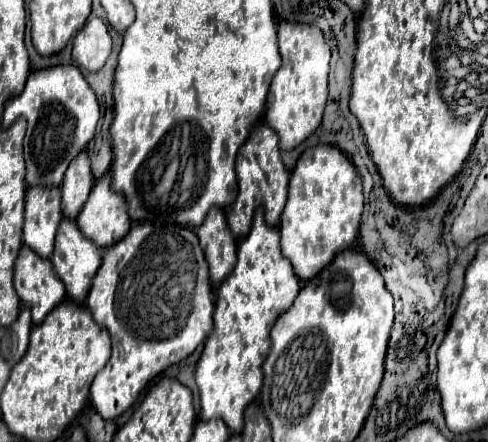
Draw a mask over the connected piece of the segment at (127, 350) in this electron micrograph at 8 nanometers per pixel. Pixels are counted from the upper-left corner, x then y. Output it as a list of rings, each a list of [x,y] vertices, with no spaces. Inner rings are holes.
[[[135,223],[125,239],[103,249],[103,263],[93,277],[87,307],[93,311],[93,319],[101,323],[101,327],[105,327],[113,339],[113,355],[105,369],[101,369],[101,373],[97,373],[93,379],[91,403],[103,419],[115,419],[137,401],[141,389],[155,375],[189,357],[213,329],[215,299],[207,261],[195,231],[181,225],[157,229],[149,223]]]

